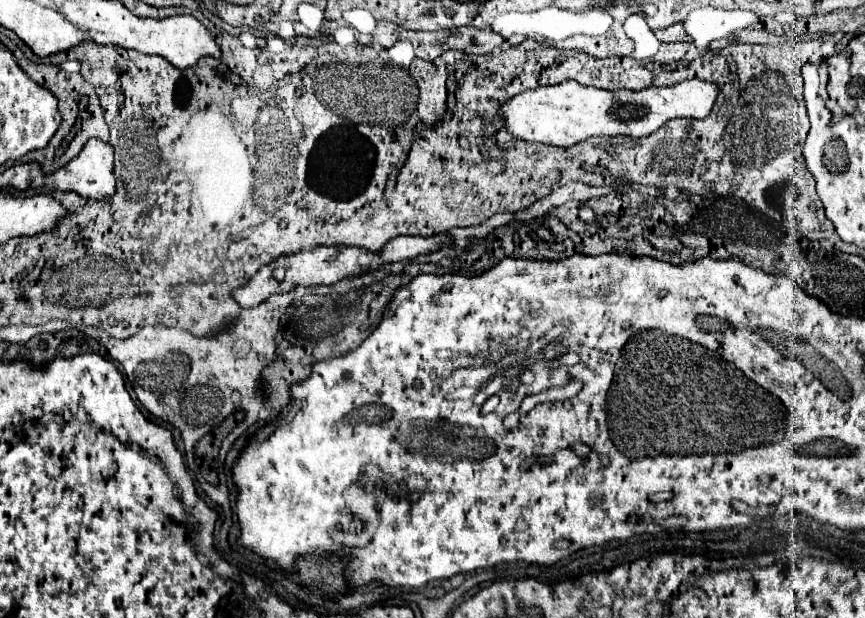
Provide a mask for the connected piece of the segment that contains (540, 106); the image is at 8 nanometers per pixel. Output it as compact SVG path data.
M684 79L666 87L646 87L640 91L606 91L596 87L584 87L576 81L564 81L560 85L538 87L534 91L526 91L504 103L502 115L508 131L524 141L546 143L556 147L570 147L582 139L604 135L628 135L628 137L648 137L652 131L660 129L666 121L676 117L706 117L716 97L720 95L720 87L702 79Z

